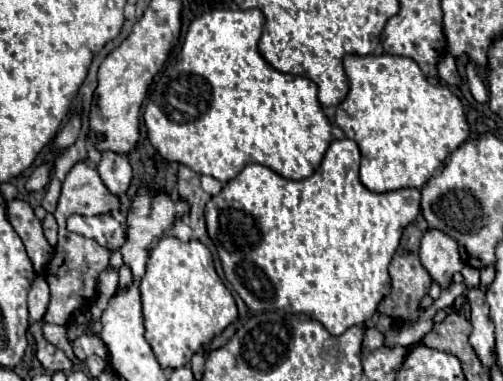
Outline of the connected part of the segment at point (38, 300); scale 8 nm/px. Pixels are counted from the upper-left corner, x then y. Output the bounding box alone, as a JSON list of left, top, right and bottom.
[28,275,50,321]

